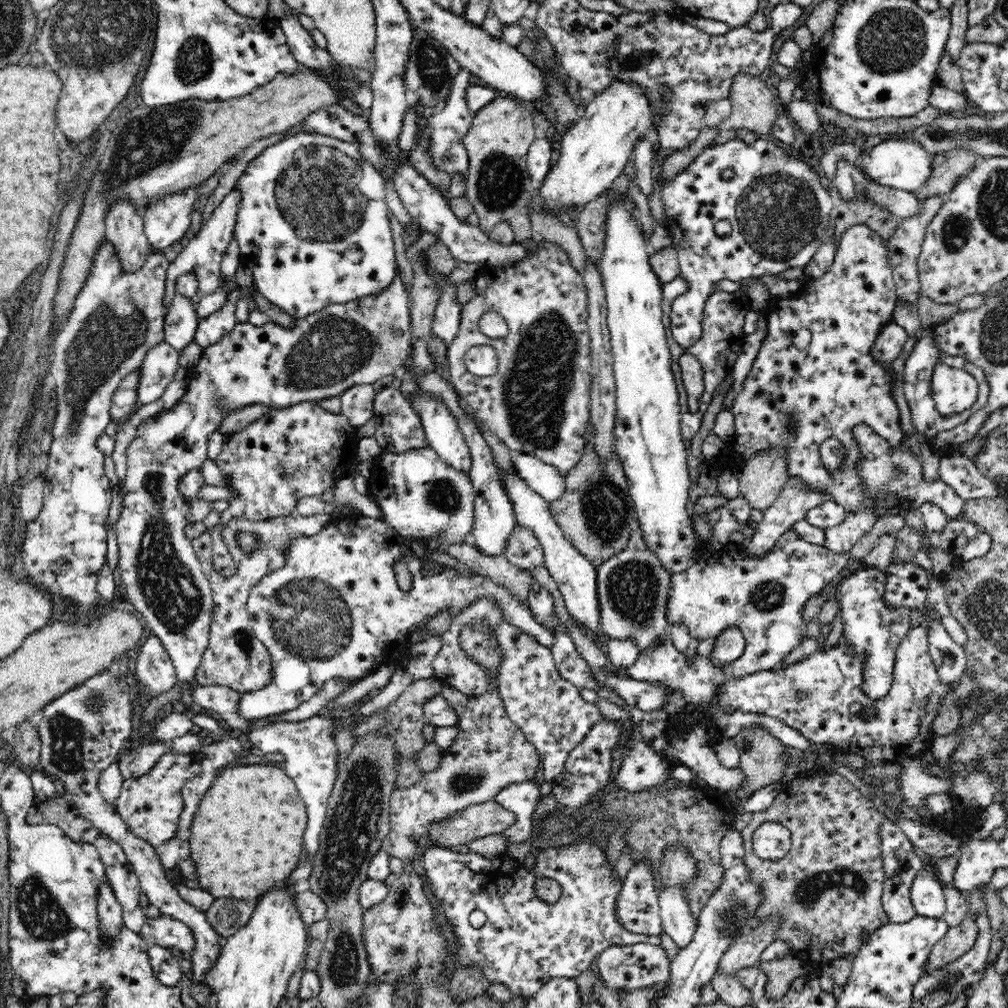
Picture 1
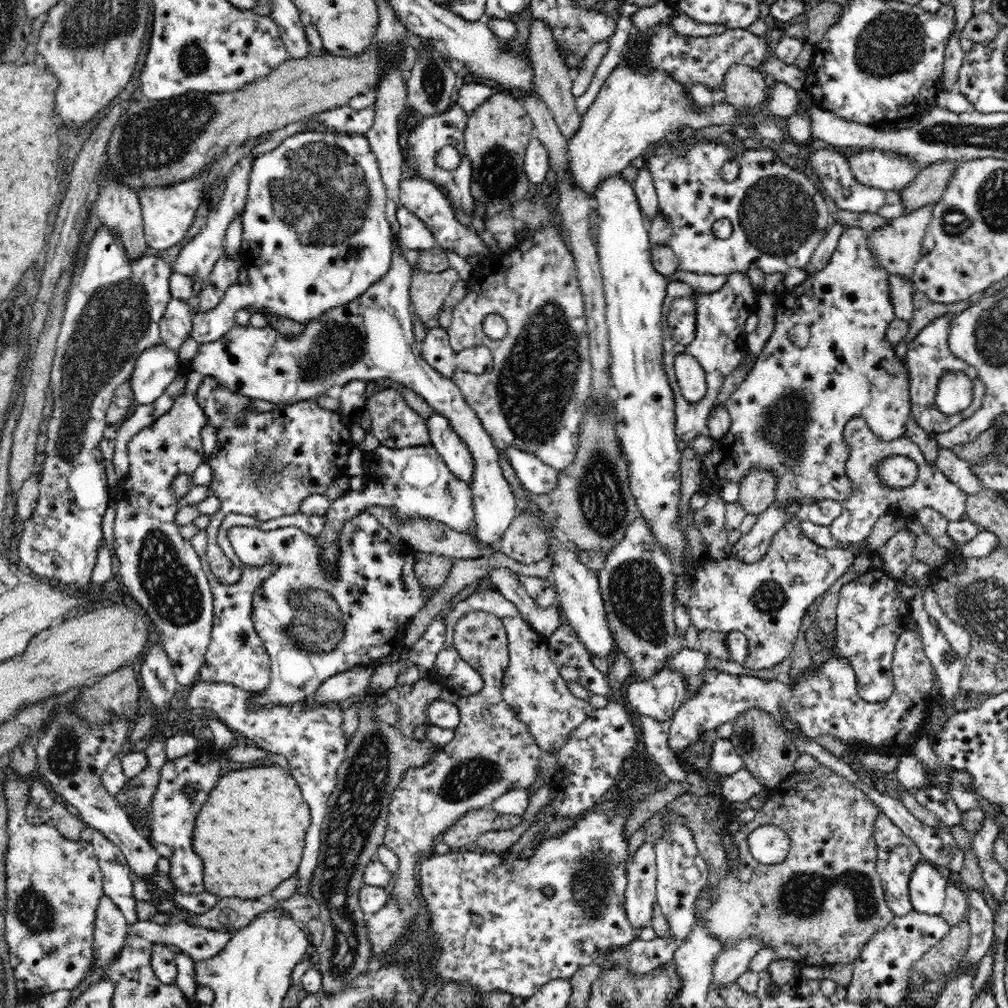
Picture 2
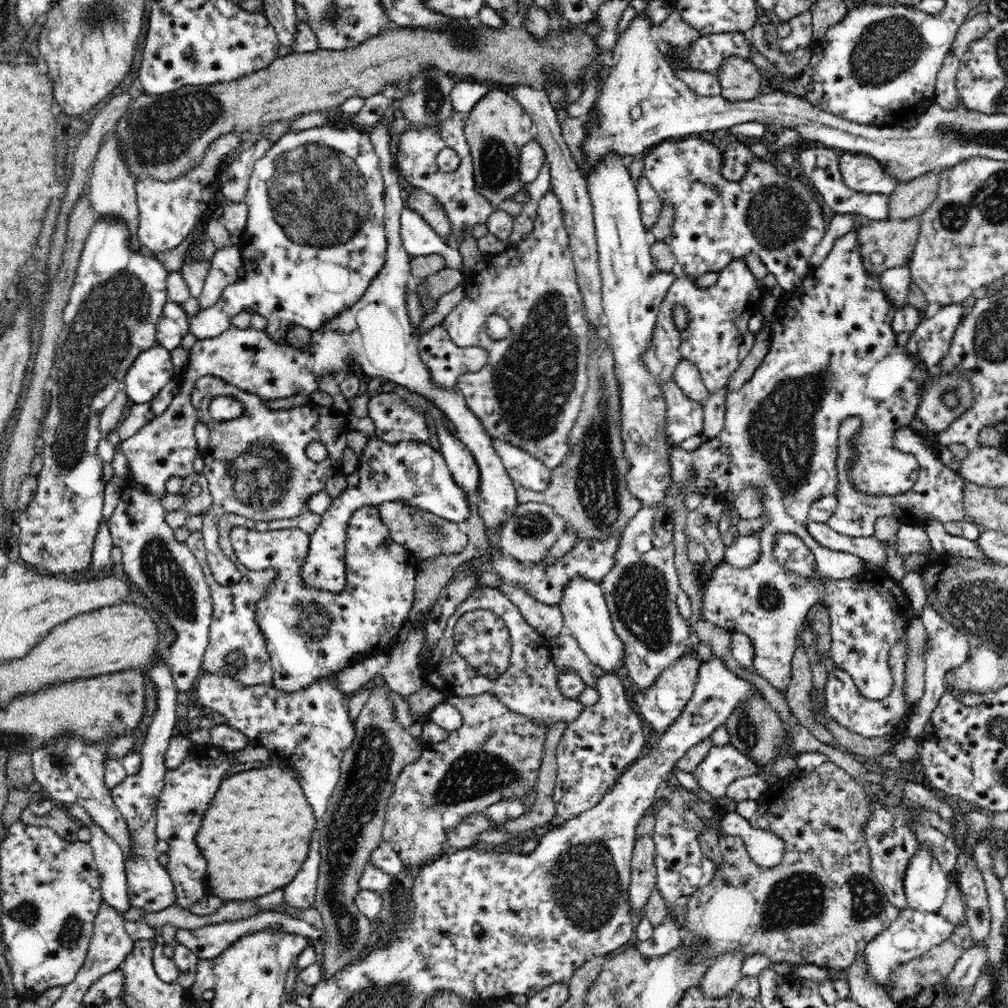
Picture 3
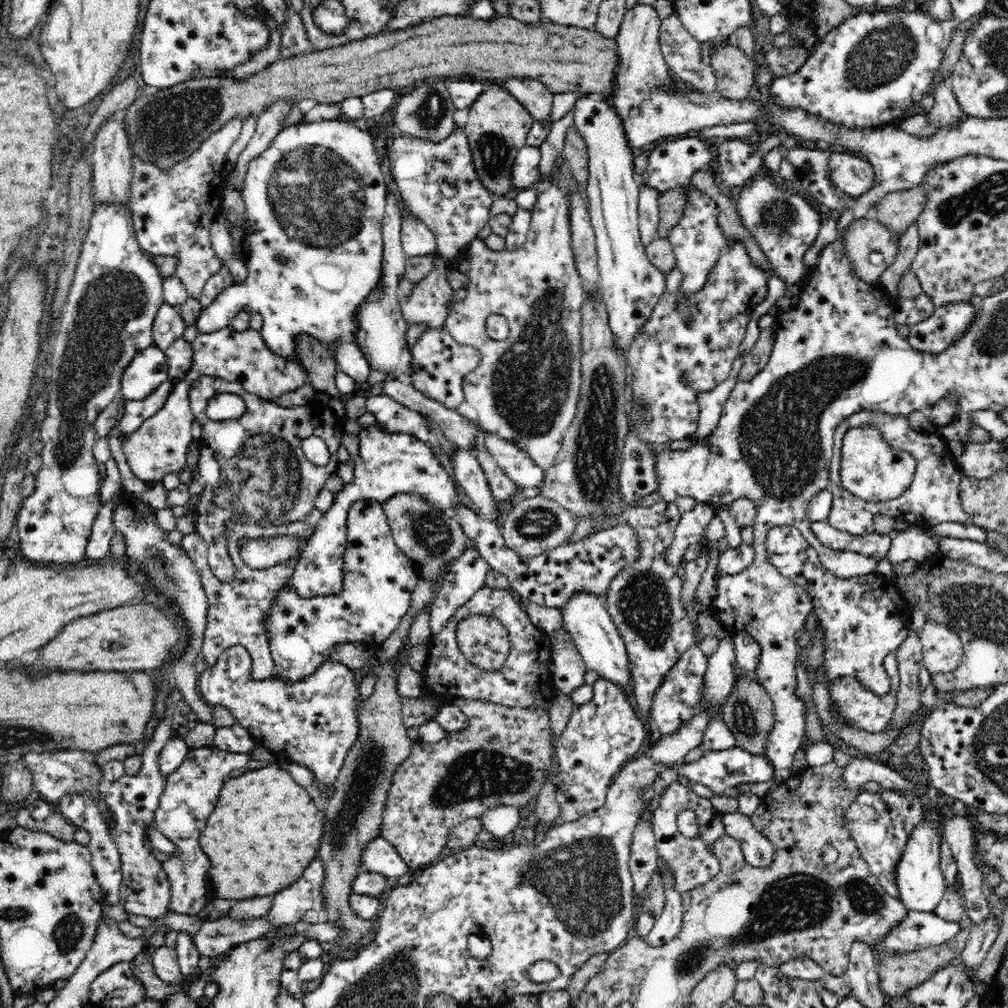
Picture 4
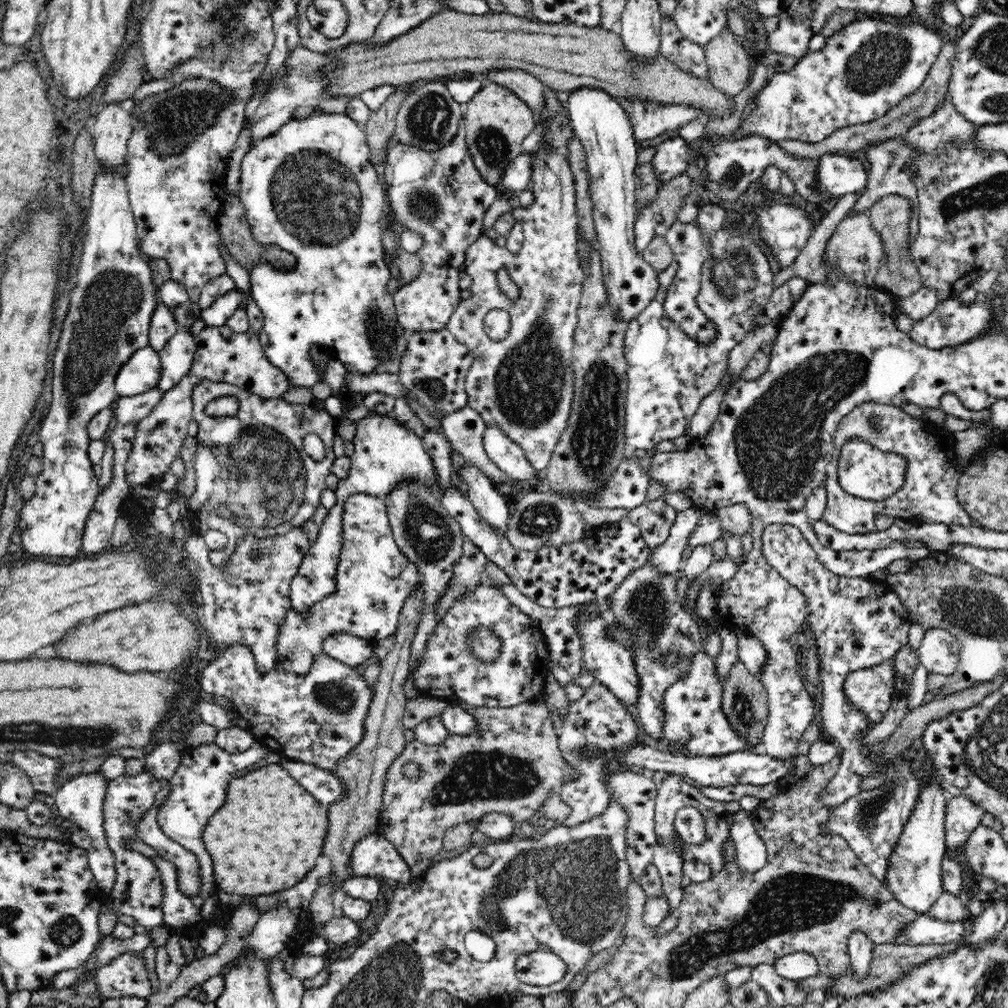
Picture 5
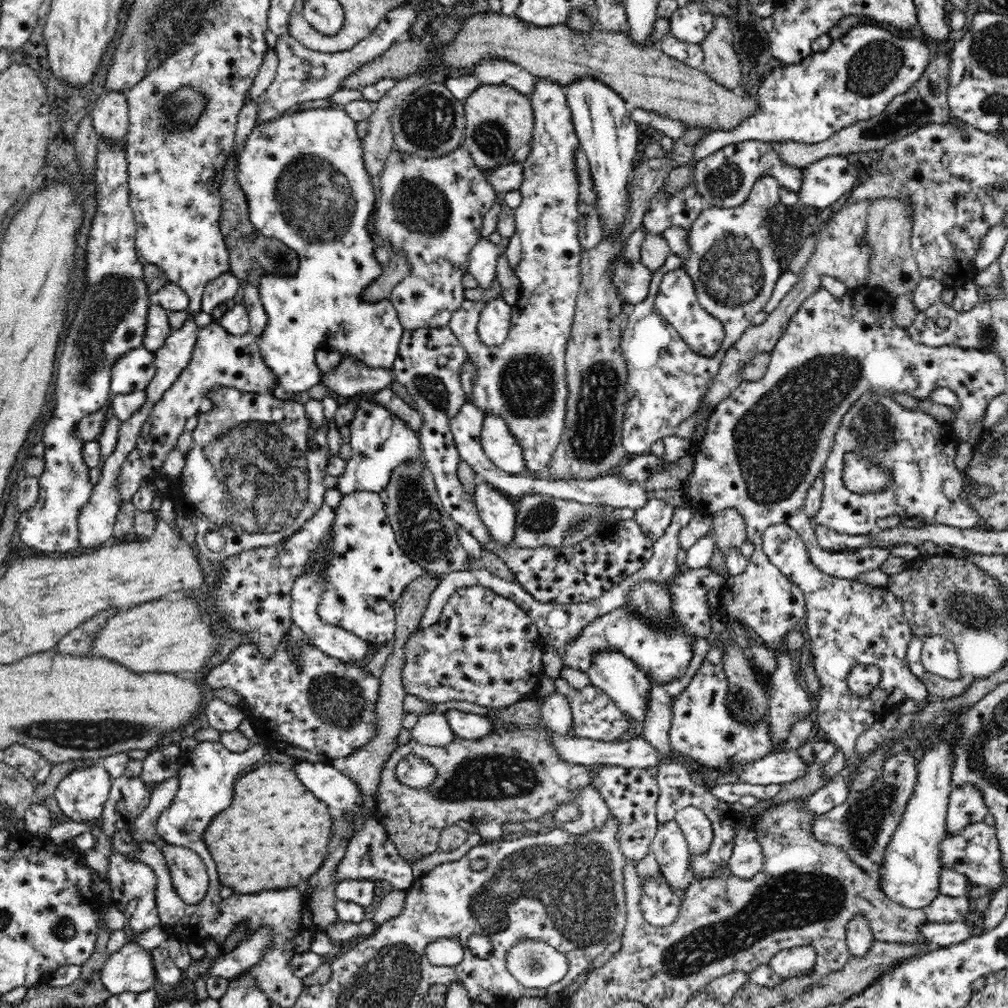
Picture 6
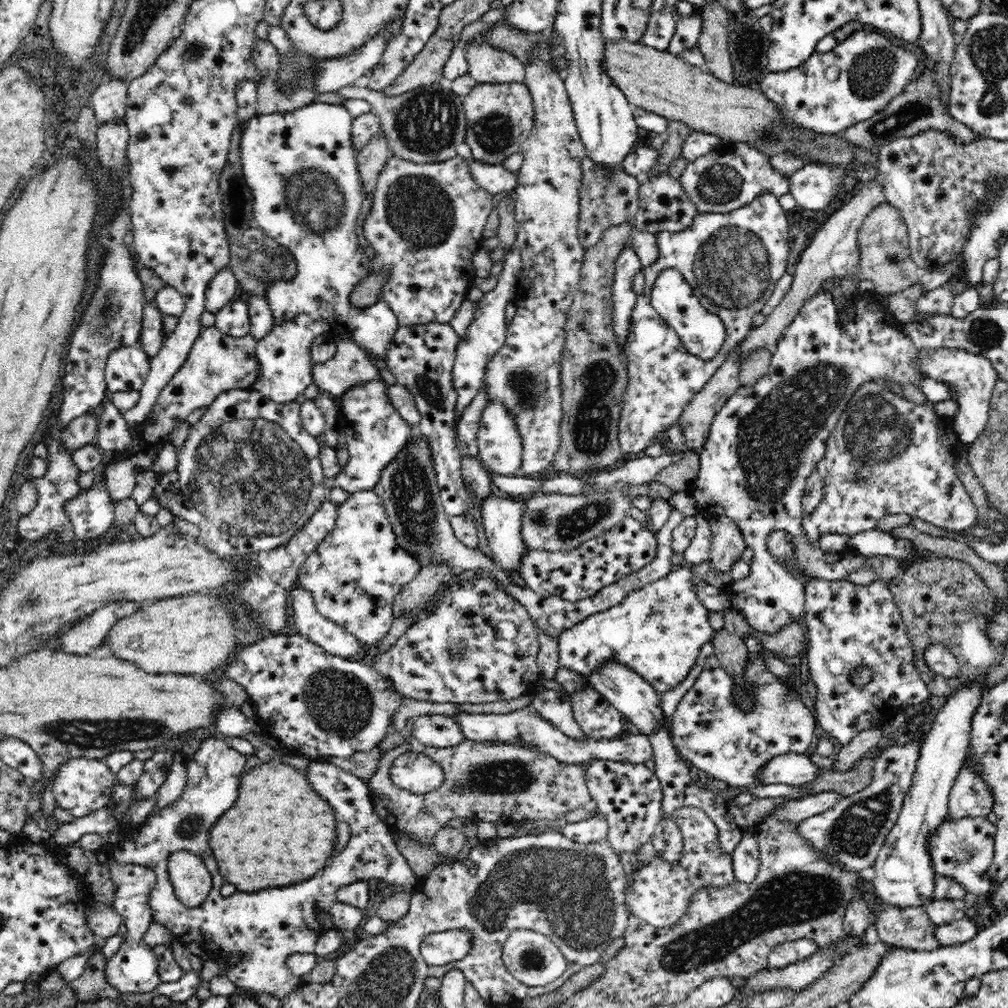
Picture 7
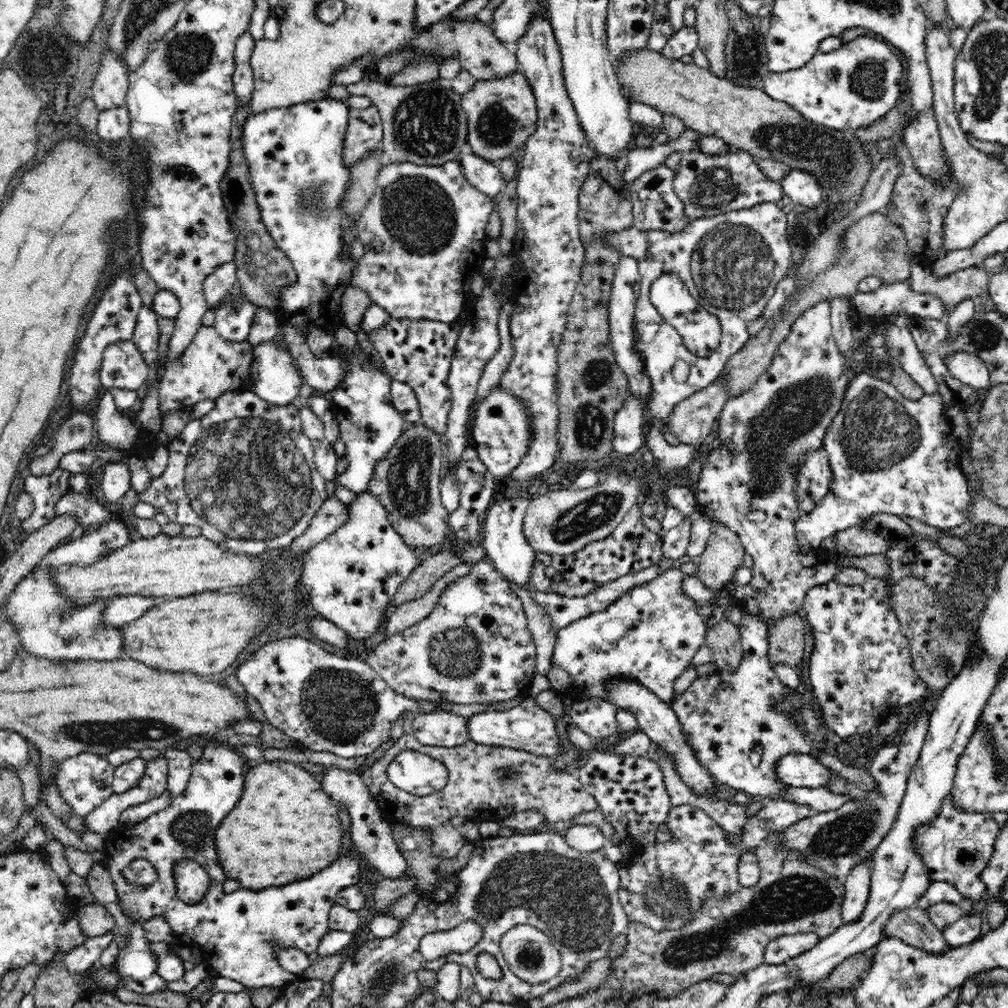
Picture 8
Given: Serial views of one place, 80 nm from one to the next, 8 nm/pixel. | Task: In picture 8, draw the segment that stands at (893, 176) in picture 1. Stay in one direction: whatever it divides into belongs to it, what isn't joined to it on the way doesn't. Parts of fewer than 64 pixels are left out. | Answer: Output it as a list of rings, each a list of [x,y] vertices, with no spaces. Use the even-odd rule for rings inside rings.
[[[791,169],[780,180],[786,197],[790,197],[796,205],[814,209],[822,204],[822,189],[817,184],[816,177],[804,170]]]

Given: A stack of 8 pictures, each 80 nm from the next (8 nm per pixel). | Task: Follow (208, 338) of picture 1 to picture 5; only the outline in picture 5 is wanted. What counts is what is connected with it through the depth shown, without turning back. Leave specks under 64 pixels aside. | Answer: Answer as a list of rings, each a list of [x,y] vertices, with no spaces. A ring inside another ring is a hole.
[[[345,112],[338,114],[312,113],[308,118],[289,119],[284,126],[277,128],[273,134],[265,135],[264,138],[257,139],[250,145],[250,150],[246,152],[242,162],[240,162],[240,192],[239,199],[246,210],[246,219],[251,226],[254,240],[260,246],[280,246],[286,252],[295,256],[294,271],[282,273],[274,268],[257,267],[249,272],[251,286],[248,288],[236,287],[231,292],[226,293],[222,297],[218,297],[207,309],[201,311],[201,319],[204,320],[205,326],[224,326],[226,320],[238,310],[244,308],[247,296],[260,307],[264,315],[263,327],[259,332],[259,339],[266,357],[280,369],[284,376],[288,378],[290,387],[306,386],[312,387],[318,381],[320,382],[319,372],[315,369],[314,362],[311,361],[311,352],[315,345],[321,345],[328,348],[332,354],[339,359],[344,365],[347,372],[359,372],[359,374],[369,374],[382,362],[389,360],[392,355],[392,345],[396,345],[396,341],[404,333],[404,328],[397,321],[393,295],[388,293],[388,282],[390,282],[390,269],[386,265],[384,257],[384,249],[382,242],[382,227],[380,227],[380,219],[384,219],[388,213],[388,197],[386,190],[382,187],[382,180],[378,176],[378,172],[372,161],[370,161],[370,147],[366,142],[366,135],[363,126],[355,120],[352,120]]]

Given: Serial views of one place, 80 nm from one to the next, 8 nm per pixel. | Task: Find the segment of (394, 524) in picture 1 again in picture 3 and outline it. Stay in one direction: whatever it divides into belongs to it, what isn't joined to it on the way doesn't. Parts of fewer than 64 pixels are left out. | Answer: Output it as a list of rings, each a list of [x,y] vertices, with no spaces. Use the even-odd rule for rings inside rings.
[[[377,436],[368,438],[366,448],[360,454],[358,460],[357,475],[360,483],[356,487],[346,488],[340,495],[333,498],[332,504],[328,510],[321,515],[320,524],[316,530],[309,536],[310,546],[306,563],[300,568],[300,582],[304,588],[312,587],[340,592],[346,584],[345,577],[345,554],[347,526],[350,517],[358,508],[362,506],[377,506],[383,502],[406,502],[408,506],[419,506],[422,510],[427,510],[444,520],[455,522],[462,526],[470,518],[470,505],[468,505],[467,493],[453,480],[451,471],[448,469],[445,459],[429,444],[422,442],[412,442],[412,440],[401,440],[400,443],[386,443]]]

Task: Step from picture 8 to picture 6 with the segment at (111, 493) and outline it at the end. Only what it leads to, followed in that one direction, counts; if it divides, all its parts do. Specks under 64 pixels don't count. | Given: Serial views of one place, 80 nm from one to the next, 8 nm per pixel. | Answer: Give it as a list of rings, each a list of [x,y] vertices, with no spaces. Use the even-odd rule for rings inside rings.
[[[214,320],[199,330],[188,366],[181,371],[176,382],[164,391],[162,398],[152,408],[147,422],[142,426],[135,450],[125,459],[118,472],[116,486],[122,499],[130,501],[145,481],[161,474],[164,462],[170,452],[177,448],[177,443],[185,432],[187,420],[213,408],[208,397],[210,392],[224,387],[241,391],[269,392],[273,385],[272,373],[265,368],[264,361],[261,360],[258,339],[259,337],[250,331],[233,335]]]

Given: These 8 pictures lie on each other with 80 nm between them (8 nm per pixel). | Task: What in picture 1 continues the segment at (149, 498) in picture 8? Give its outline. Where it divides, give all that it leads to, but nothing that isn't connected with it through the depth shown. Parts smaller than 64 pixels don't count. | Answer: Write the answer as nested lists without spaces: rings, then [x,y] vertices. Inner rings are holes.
[[[304,401],[295,406],[270,409],[268,414],[246,426],[242,432],[232,434],[226,438],[222,452],[216,465],[225,475],[228,488],[234,489],[240,497],[230,499],[228,508],[221,512],[218,523],[208,531],[212,538],[213,568],[224,577],[235,573],[236,565],[232,556],[222,541],[222,530],[232,518],[245,518],[251,521],[263,521],[266,519],[286,516],[294,513],[294,508],[299,498],[305,496],[322,495],[330,490],[333,484],[340,478],[353,475],[357,459],[357,445],[360,440],[357,435],[358,428],[352,427],[348,418],[340,414],[323,410],[317,401]]]

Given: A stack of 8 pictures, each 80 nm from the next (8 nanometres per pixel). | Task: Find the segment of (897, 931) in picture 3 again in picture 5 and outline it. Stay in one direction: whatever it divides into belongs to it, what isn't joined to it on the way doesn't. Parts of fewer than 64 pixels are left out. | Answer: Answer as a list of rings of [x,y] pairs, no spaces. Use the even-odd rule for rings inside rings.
[[[920,913],[896,944],[908,944],[912,946],[941,945],[964,938],[965,930],[963,922],[942,922],[936,918],[931,918],[926,913]]]

